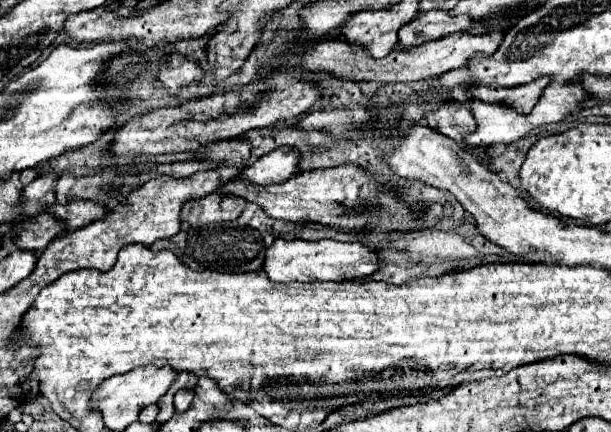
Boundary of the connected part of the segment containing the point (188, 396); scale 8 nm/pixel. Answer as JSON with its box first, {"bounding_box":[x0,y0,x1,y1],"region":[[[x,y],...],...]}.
{"bounding_box":[175,389,193,413],"region":[[[189,389],[179,391],[179,393],[175,395],[175,413],[187,411],[189,405],[191,405],[191,401],[193,401],[193,391],[189,391]]]}

